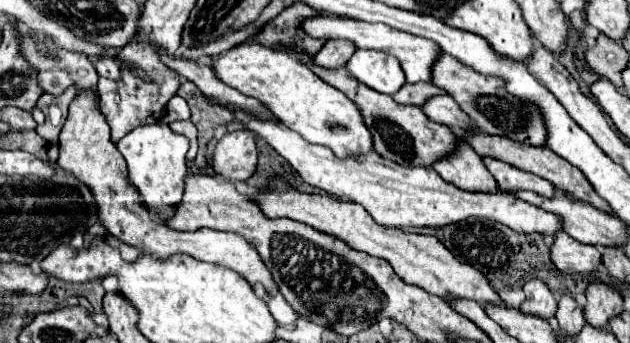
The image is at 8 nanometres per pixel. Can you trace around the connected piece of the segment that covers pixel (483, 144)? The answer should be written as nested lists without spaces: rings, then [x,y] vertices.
[[[482,133],[472,135],[472,137],[468,137],[468,139],[470,139],[472,147],[476,149],[476,153],[480,153],[480,157],[490,155],[490,157],[502,159],[502,161],[506,161],[506,163],[510,163],[510,165],[518,167],[518,169],[530,171],[530,173],[534,173],[534,175],[538,175],[538,177],[542,177],[542,179],[550,181],[556,189],[570,193],[574,199],[584,201],[584,203],[588,203],[588,205],[592,205],[592,207],[596,207],[596,209],[600,209],[600,211],[604,211],[604,213],[612,213],[612,215],[614,215],[614,211],[612,211],[612,209],[608,207],[608,203],[606,203],[606,201],[604,201],[604,199],[602,199],[596,191],[594,191],[592,183],[584,177],[584,173],[580,173],[574,165],[570,165],[570,163],[568,163],[566,159],[562,159],[560,155],[556,155],[552,149],[548,149],[548,147],[532,147],[532,145],[524,145],[524,143],[512,141],[512,139],[508,139],[508,137],[482,135]]]

